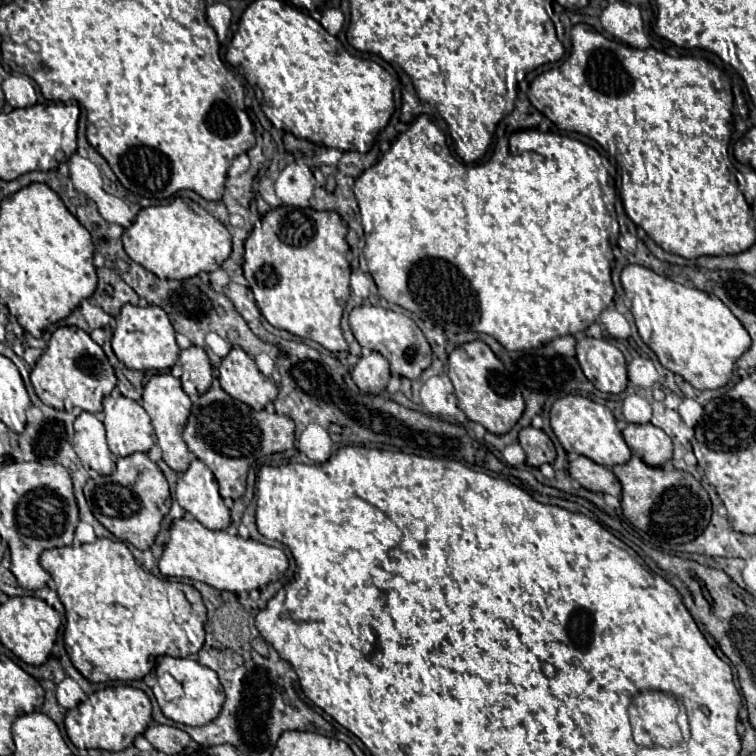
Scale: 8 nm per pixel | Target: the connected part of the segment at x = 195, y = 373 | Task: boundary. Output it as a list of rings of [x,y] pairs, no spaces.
[[[190,346],[180,352],[178,362],[182,366],[182,388],[192,400],[196,400],[212,384],[212,366],[208,354],[200,346]]]

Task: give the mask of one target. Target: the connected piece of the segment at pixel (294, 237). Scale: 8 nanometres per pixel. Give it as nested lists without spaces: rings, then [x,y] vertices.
[[[278,206],[268,214],[260,216],[244,246],[244,276],[254,292],[256,304],[262,316],[280,330],[294,336],[318,342],[330,352],[346,352],[348,344],[340,330],[342,310],[350,296],[350,264],[346,260],[348,226],[342,222],[338,212],[318,212],[314,208]]]

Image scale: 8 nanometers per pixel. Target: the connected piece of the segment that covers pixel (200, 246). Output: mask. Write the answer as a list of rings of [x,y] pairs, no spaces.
[[[176,198],[164,206],[142,208],[122,236],[126,254],[158,278],[186,280],[200,272],[212,272],[232,252],[232,236],[226,226],[190,198]]]

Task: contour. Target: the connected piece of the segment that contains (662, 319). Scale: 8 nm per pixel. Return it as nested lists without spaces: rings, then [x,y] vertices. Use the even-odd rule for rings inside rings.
[[[638,264],[624,266],[622,288],[632,300],[630,310],[642,342],[658,356],[664,368],[680,374],[698,390],[722,388],[730,382],[734,362],[750,348],[752,340],[720,298],[678,284]]]

